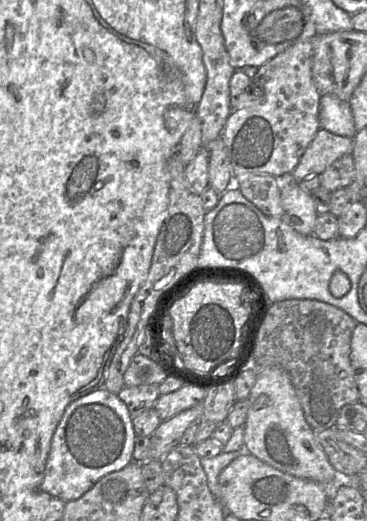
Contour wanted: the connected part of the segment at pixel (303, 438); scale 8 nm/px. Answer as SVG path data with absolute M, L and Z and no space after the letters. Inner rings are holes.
M267 367L260 371L248 396L248 413L243 425L244 446L263 462L277 470L298 478L309 479L324 484L328 488L328 505L335 496L335 489L341 485L341 478L350 478L337 472L330 464L319 445L315 431L307 423L299 398L289 375L279 367Z

